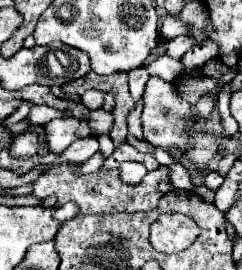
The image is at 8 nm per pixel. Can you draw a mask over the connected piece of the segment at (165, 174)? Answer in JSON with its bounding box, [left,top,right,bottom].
[32,161,170,213]

